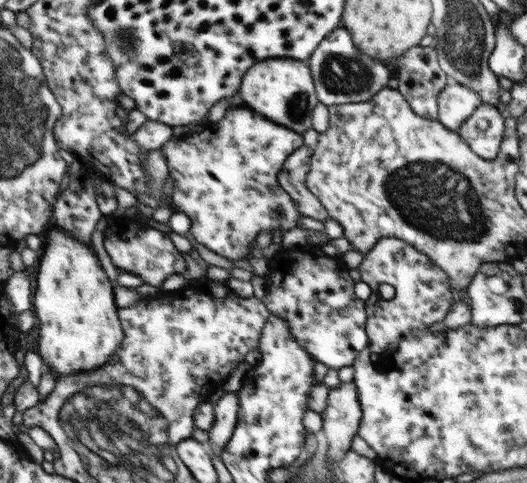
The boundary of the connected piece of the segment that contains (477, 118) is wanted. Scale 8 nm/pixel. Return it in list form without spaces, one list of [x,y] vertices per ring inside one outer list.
[[[483,103],[479,112],[474,112],[467,124],[458,128],[458,133],[470,148],[480,157],[493,160],[501,150],[505,138],[506,113],[500,107]]]

